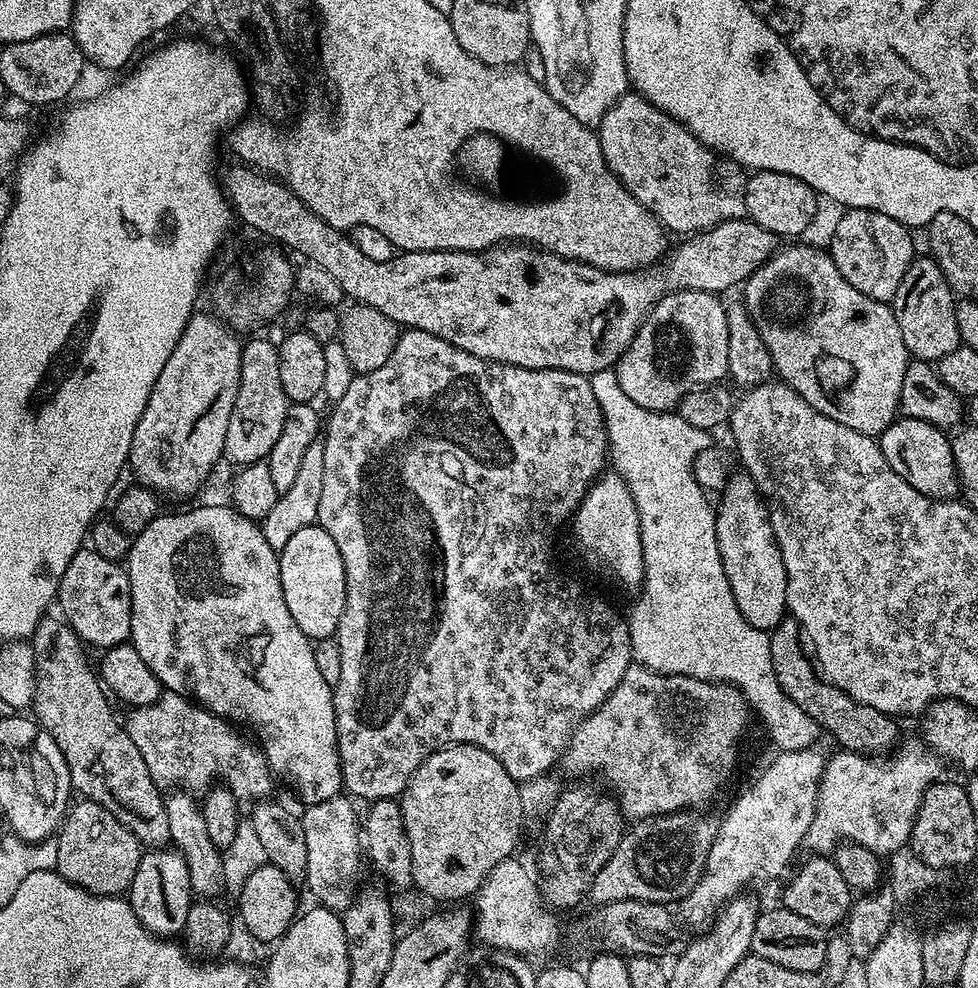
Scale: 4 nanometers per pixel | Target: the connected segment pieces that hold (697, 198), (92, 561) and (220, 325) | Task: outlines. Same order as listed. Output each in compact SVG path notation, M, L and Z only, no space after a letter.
M635 90L624 93L610 110L600 119L598 135L602 154L608 163L608 169L619 178L624 189L646 210L656 215L669 233L695 234L705 232L708 228L718 226L722 222L742 220L747 217L746 186L748 176L745 169L707 148L702 141L694 138L694 134L684 124L680 124L673 116L658 110L645 96Z
M84 546L81 547L79 552L74 554L74 558L70 558L70 566L66 566L66 574L62 574L62 582L60 583L60 590L58 593L58 608L60 608L64 613L62 613L63 619L66 623L76 631L77 636L80 637L81 641L85 645L100 648L99 650L107 650L113 648L115 644L123 644L125 641L131 637L132 634L132 595L130 594L130 582L128 581L128 573L119 563L111 561L107 558L102 558L102 555L94 552L91 547Z
M203 310L197 311L188 319L182 330L182 338L178 338L178 346L174 346L174 354L166 358L166 366L162 366L162 374L158 374L158 382L154 382L154 390L150 390L146 410L142 410L142 418L138 418L138 426L134 430L134 438L130 442L130 454L127 467L132 468L136 475L135 483L142 488L148 488L161 497L192 496L204 484L204 479L212 472L212 467L224 456L224 443L226 442L226 426L230 426L230 414L234 410L234 398L238 398L240 389L240 371L242 370L242 340L233 329L229 328L219 316L209 314Z

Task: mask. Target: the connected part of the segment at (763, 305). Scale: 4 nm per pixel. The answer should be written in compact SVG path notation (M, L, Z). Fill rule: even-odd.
M804 242L789 243L792 244L789 248L781 247L765 264L758 266L754 274L750 274L750 278L742 285L742 293L744 292L742 303L751 314L754 326L762 334L762 342L766 342L766 350L772 359L775 375L783 383L789 384L802 398L806 398L806 402L810 402L814 410L834 418L834 422L842 422L842 426L850 426L850 430L858 430L867 436L879 437L880 433L885 432L893 420L897 419L902 394L902 377L906 375L906 366L910 363L906 342L902 342L902 330L898 330L898 318L894 318L889 305L874 298L866 298L866 294L854 290L854 286L850 286L850 282L846 282L846 278L838 274L838 266L834 266L831 255L825 249L823 252L820 248L811 248L808 244L800 243Z

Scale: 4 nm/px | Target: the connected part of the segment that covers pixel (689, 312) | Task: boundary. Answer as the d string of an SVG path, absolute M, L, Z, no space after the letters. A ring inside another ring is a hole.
M686 290L669 292L652 307L615 367L627 397L646 410L672 412L687 392L719 385L728 376L728 310L720 300L715 292Z

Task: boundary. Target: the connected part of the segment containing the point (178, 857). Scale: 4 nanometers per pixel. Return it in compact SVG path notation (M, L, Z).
M172 846L145 851L138 862L134 882L128 887L126 899L132 905L134 914L140 919L142 926L155 936L172 938L183 933L186 914L194 902L186 858Z

